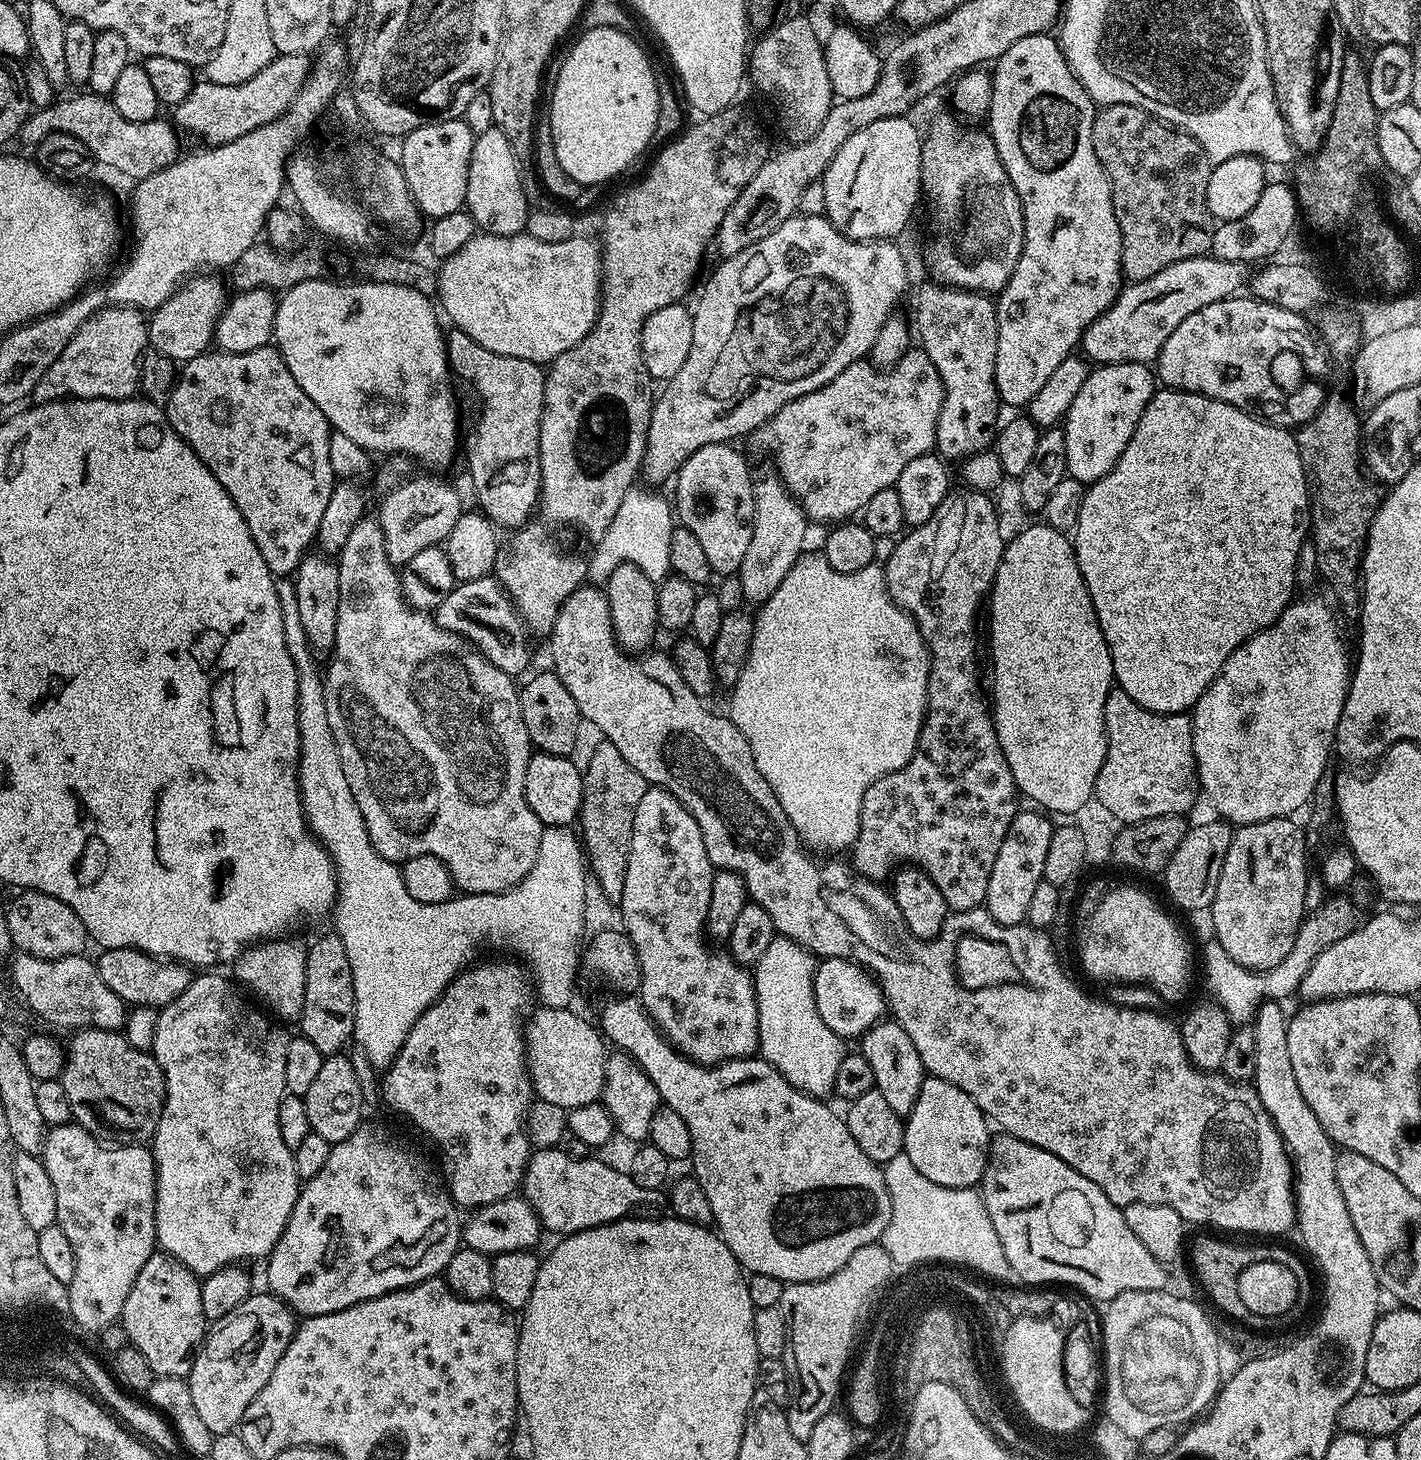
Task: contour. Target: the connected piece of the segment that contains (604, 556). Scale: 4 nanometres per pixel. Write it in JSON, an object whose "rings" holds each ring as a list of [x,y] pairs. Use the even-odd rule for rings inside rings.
{"rings":[[[634,486],[626,494],[626,498],[622,498],[622,506],[618,506],[618,514],[614,514],[614,522],[610,522],[606,534],[595,545],[596,553],[588,560],[587,579],[589,581],[606,581],[609,574],[622,563],[632,563],[655,582],[664,579],[666,546],[670,542],[674,527],[674,508],[669,501],[667,504],[656,493],[659,491],[640,487]]]}

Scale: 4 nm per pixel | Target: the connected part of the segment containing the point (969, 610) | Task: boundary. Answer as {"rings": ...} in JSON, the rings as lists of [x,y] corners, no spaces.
{"rings":[[[971,490],[959,491],[949,491],[946,499],[938,506],[938,510],[934,510],[932,517],[926,522],[915,525],[911,530],[905,531],[897,539],[894,552],[890,555],[889,560],[882,564],[890,598],[902,611],[907,612],[912,621],[916,623],[928,647],[928,654],[932,657],[932,665],[928,675],[928,709],[924,712],[924,725],[910,762],[906,762],[906,766],[902,766],[902,770],[894,770],[894,774],[886,774],[886,778],[878,778],[878,782],[874,782],[866,790],[866,794],[862,798],[858,838],[852,843],[850,849],[850,855],[852,855],[850,863],[853,869],[868,880],[887,881],[895,873],[901,862],[908,866],[921,868],[932,879],[934,886],[938,886],[938,890],[942,890],[942,898],[946,898],[948,907],[952,912],[965,912],[983,905],[986,898],[986,886],[990,886],[990,870],[994,870],[994,858],[998,858],[998,849],[1002,847],[1002,838],[1006,838],[1006,830],[1010,830],[1010,822],[1015,818],[1018,811],[1018,805],[1016,805],[1018,789],[1010,774],[1010,766],[1002,754],[1002,746],[998,742],[996,727],[992,725],[990,704],[985,693],[984,696],[980,693],[980,676],[976,673],[976,615],[979,612],[981,615],[982,605],[992,591],[992,583],[1004,553],[1006,536],[1000,533],[1000,520],[996,517],[996,508],[992,505],[991,499],[993,497],[991,495]]]}

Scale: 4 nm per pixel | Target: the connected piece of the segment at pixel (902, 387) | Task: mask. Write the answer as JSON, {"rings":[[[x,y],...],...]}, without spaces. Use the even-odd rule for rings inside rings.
{"rings":[[[913,346],[895,368],[887,370],[874,367],[867,359],[855,360],[838,374],[838,378],[826,382],[826,386],[782,406],[782,410],[778,410],[778,414],[771,416],[755,433],[754,440],[772,451],[776,468],[780,471],[777,472],[778,479],[800,503],[800,509],[809,521],[816,523],[817,520],[828,526],[855,517],[852,515],[863,510],[878,490],[893,487],[898,474],[902,474],[914,458],[929,455],[935,449],[943,397],[942,378],[938,378],[934,362],[930,362],[923,348]]]}

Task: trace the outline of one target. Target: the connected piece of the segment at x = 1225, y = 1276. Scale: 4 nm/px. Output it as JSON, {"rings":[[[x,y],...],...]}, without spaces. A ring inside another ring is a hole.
{"rings":[[[1200,1236],[1197,1238],[1196,1241],[1192,1244],[1192,1272],[1194,1275],[1196,1275],[1196,1280],[1198,1283],[1200,1283],[1200,1288],[1202,1291],[1205,1292],[1206,1295],[1208,1295],[1208,1300],[1210,1303],[1213,1304],[1214,1307],[1217,1308],[1218,1311],[1221,1312],[1224,1316],[1229,1316],[1230,1319],[1232,1319],[1232,1322],[1240,1322],[1236,1320],[1244,1320],[1249,1319],[1250,1313],[1246,1310],[1246,1306],[1242,1306],[1242,1297],[1238,1294],[1238,1278],[1242,1274],[1242,1270],[1246,1270],[1246,1266],[1250,1266],[1254,1262],[1278,1262],[1278,1266],[1286,1266],[1286,1270],[1294,1270],[1294,1274],[1297,1278],[1300,1279],[1301,1282],[1307,1281],[1308,1276],[1308,1268],[1306,1265],[1304,1265],[1305,1257],[1303,1255],[1295,1256],[1294,1253],[1291,1252],[1288,1248],[1275,1248],[1275,1243],[1272,1242],[1256,1242],[1260,1244],[1231,1244],[1228,1240],[1219,1240],[1216,1236]]]}

